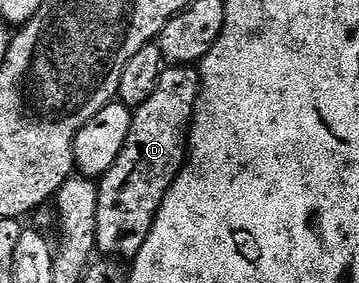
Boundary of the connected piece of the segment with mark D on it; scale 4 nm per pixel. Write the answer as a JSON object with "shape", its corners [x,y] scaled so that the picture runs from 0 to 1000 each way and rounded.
{"shape":[[[529,230],[457,240],[437,322],[373,389],[359,491],[326,576],[273,643],[265,876],[298,915],[373,915],[404,873],[460,689],[521,580],[532,424],[560,311],[560,258]]]}

